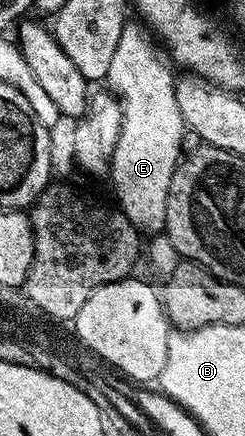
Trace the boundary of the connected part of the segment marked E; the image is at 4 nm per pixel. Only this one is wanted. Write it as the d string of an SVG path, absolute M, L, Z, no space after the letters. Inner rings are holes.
M125 21L106 79L107 89L115 95L121 106L121 134L111 159L110 179L112 178L112 186L116 189L116 198L120 201L117 202L118 208L128 217L130 224L145 235L156 236L166 224L166 196L170 192L170 180L182 158L180 145L184 142L186 130L178 112L176 83L174 73L172 74L174 68L169 55L164 52L158 54L147 29L139 21L136 22Z

